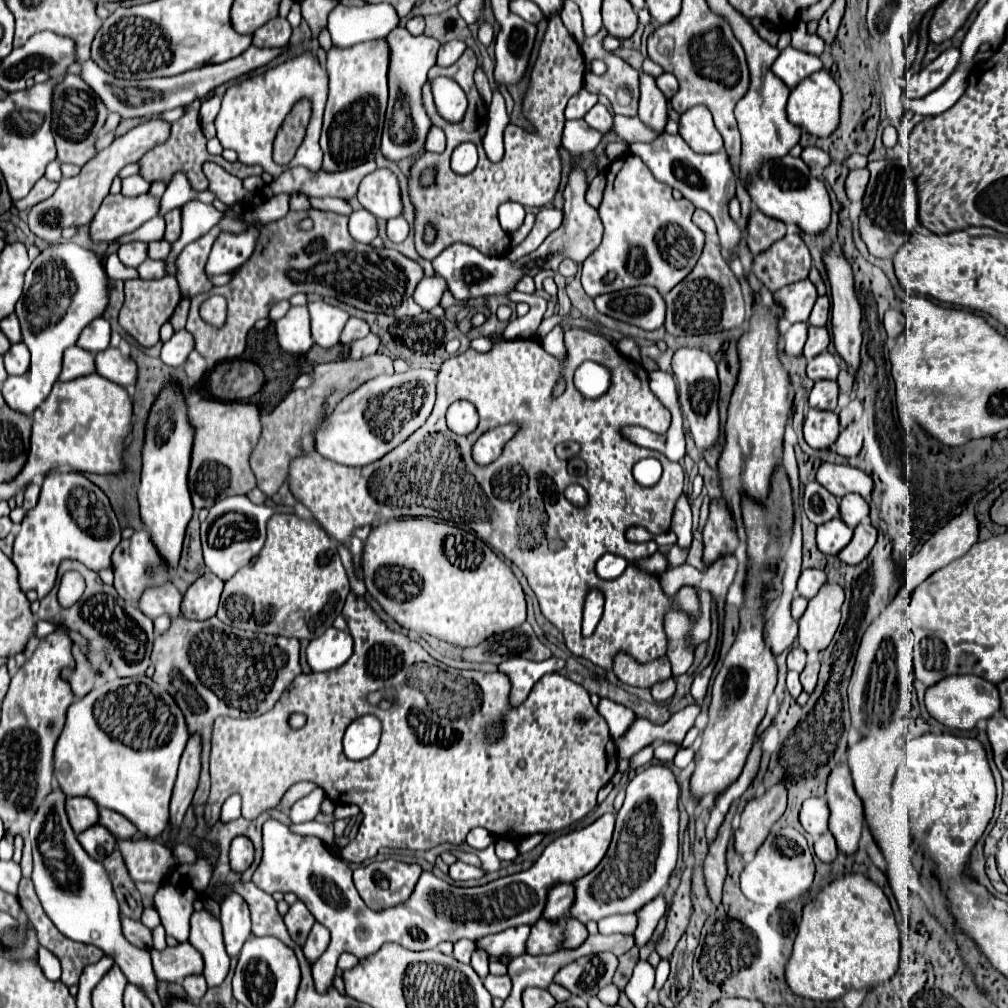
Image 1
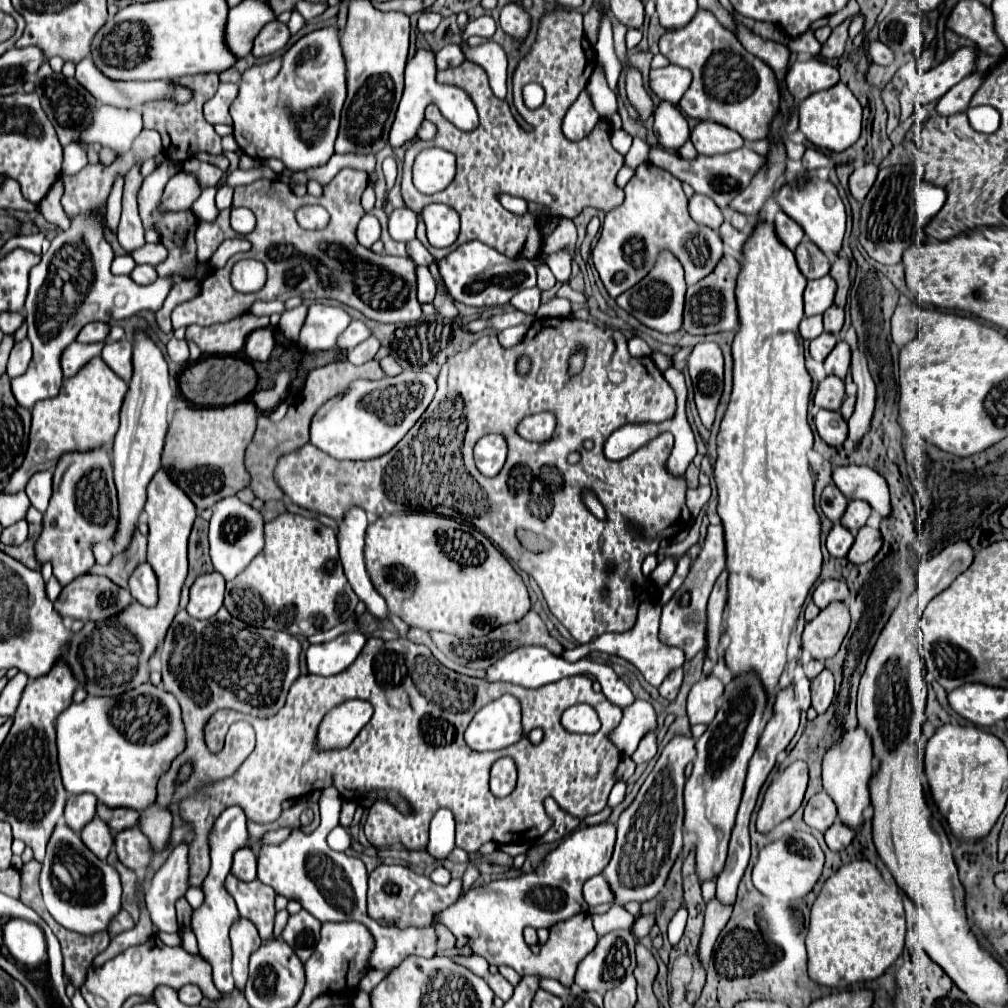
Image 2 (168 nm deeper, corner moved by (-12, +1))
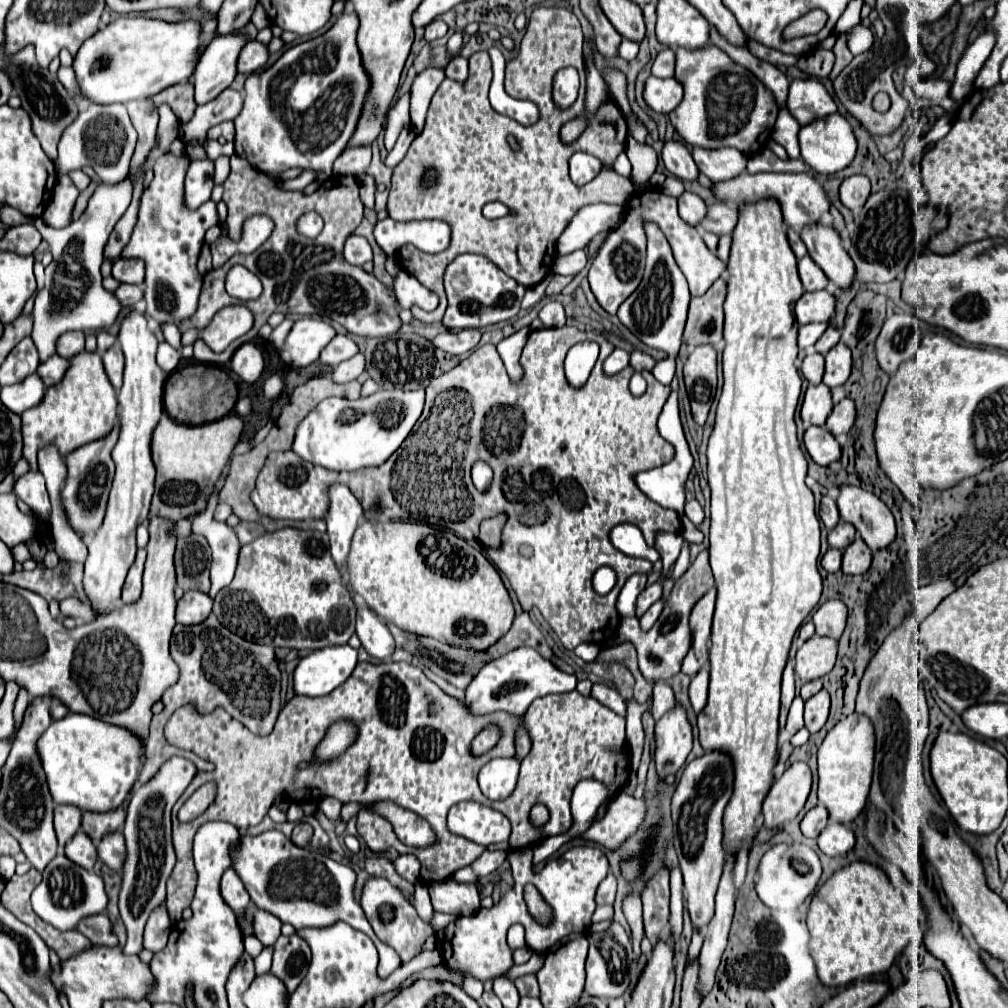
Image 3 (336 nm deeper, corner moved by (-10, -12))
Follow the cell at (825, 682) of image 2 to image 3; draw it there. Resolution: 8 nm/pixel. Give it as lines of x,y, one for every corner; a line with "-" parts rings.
820,690
810,700
806,700
804,722
806,722
806,728
810,734
818,732
826,724
828,708
830,708
830,694
826,690

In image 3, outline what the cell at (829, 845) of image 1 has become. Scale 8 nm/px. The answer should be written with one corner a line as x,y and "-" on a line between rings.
830,822
818,836
818,848
826,856
842,856
854,846
854,832
840,824
840,822

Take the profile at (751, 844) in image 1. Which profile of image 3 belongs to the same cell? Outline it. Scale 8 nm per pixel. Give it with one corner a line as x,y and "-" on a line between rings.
794,762
786,772
774,780
764,804
764,826
778,828
798,816
810,794
812,772
806,762

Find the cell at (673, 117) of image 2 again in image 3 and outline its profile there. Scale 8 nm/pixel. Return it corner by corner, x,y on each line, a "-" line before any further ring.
666,142
662,150
662,160
666,168
680,180
696,180
700,170
692,160
692,154
682,142

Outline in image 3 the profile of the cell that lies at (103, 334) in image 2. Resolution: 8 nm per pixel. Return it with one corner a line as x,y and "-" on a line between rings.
66,332
58,338
58,356
72,358
84,350
84,332

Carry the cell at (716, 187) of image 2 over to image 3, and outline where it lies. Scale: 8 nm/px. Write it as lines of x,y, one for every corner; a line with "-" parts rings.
742,172
740,176
736,176
728,182
716,184
714,194
720,200
734,204
734,206
740,206
742,202
756,202
760,198
774,196
782,204
784,222
798,232
806,226
820,224
822,216
828,214
828,210
830,210
830,202
826,198
824,188
810,172
798,172
798,174
748,174
748,172

